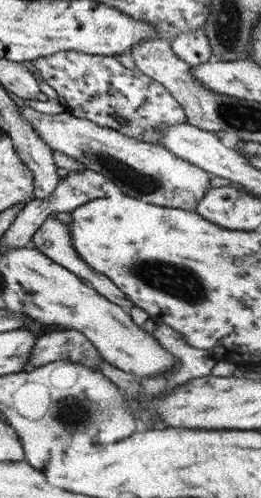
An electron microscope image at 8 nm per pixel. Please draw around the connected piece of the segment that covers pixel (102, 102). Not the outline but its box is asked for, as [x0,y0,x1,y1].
[31,51,186,146]

